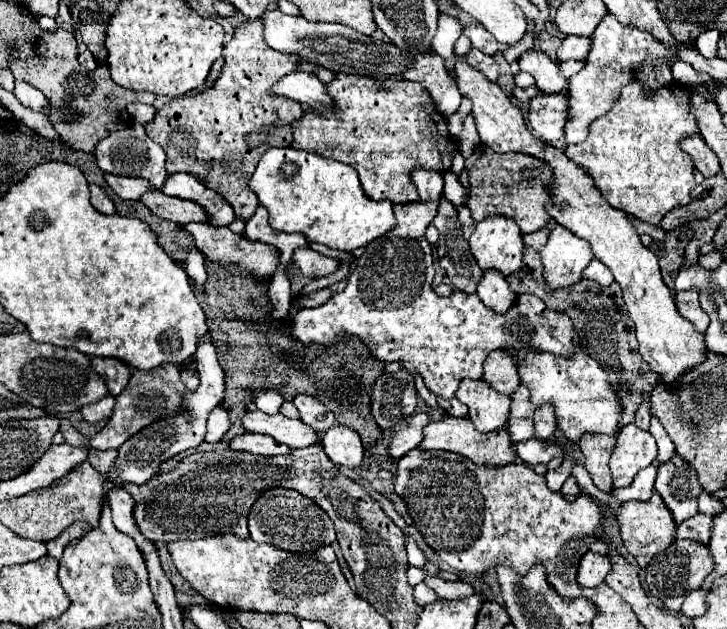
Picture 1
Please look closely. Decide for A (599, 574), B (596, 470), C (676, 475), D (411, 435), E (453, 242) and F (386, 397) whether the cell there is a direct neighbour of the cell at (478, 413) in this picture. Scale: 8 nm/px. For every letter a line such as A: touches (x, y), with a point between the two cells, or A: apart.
A: apart
B: apart
C: apart
D: apart
E: apart
F: touches (462, 380)

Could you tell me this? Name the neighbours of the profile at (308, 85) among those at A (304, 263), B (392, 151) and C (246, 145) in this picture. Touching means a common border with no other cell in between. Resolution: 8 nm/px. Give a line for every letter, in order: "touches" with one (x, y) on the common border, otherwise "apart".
A: apart
B: touches (332, 100)
C: touches (284, 95)

